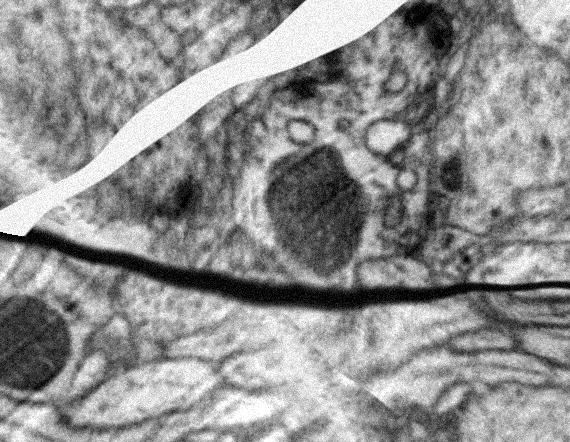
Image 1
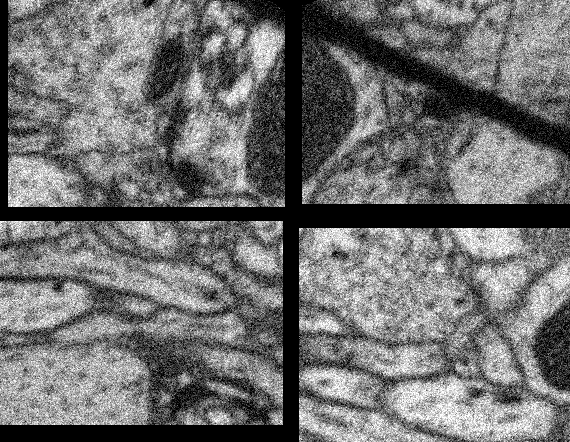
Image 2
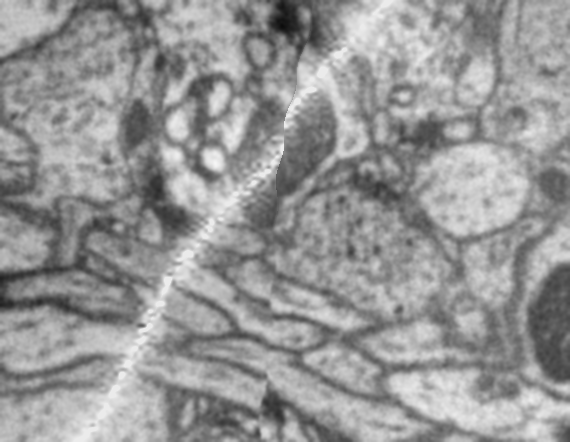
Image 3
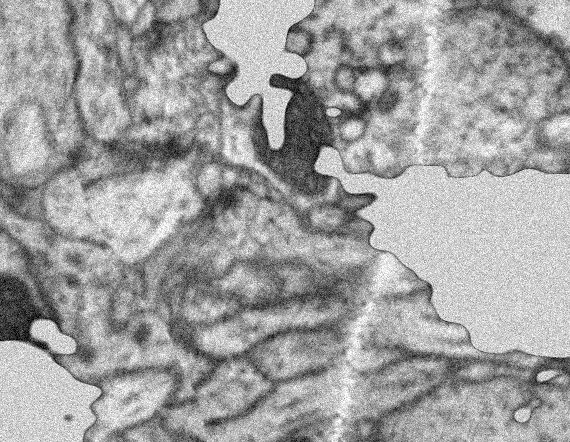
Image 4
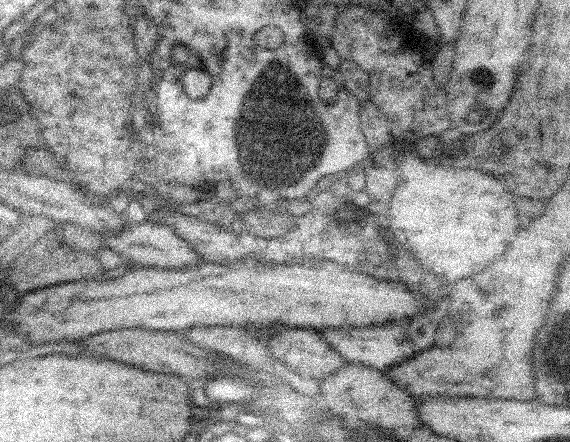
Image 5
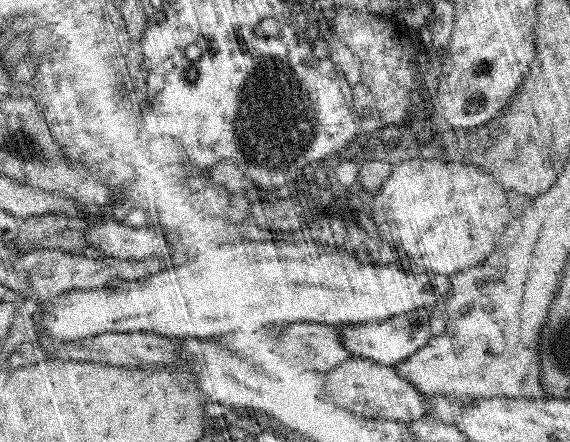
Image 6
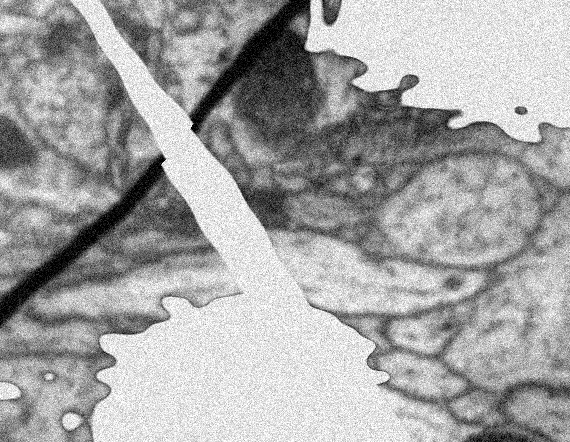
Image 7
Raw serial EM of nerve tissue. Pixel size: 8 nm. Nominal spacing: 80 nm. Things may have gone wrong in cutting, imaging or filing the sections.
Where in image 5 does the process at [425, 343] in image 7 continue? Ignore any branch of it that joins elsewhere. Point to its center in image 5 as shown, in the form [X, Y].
[379, 349]

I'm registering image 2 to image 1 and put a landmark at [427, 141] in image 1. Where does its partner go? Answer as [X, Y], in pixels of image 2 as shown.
[207, 20]

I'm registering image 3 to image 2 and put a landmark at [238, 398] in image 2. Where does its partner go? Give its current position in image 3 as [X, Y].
[247, 423]

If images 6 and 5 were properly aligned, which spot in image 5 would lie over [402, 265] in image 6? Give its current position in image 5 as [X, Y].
[408, 272]

